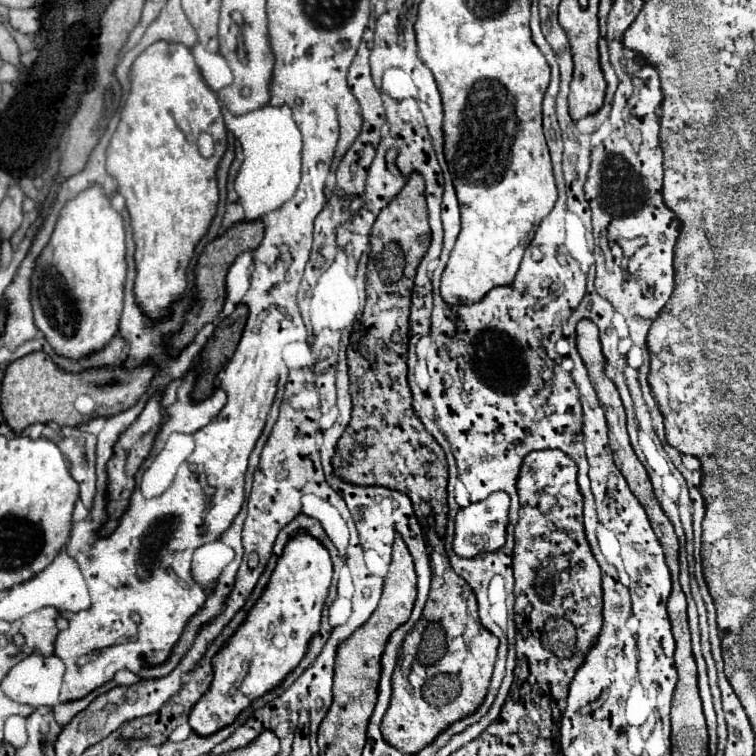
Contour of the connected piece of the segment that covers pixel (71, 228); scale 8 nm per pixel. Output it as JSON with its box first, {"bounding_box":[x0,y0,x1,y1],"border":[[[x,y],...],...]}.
{"bounding_box":[31,185,127,359],"border":[[[95,185],[79,193],[63,207],[53,237],[37,259],[37,267],[31,277],[31,303],[35,313],[35,325],[43,331],[57,355],[67,359],[83,359],[109,345],[109,341],[117,335],[119,329],[125,273],[127,263],[123,219],[111,207],[109,199],[101,193],[101,187]]]}

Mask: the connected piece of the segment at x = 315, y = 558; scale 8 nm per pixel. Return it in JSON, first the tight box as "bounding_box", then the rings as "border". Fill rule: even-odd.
{"bounding_box":[189,535,333,737],"border":[[[297,535],[297,539],[289,541],[289,547],[285,547],[277,561],[267,589],[249,611],[247,621],[213,657],[213,683],[189,715],[189,725],[197,735],[209,737],[231,725],[241,711],[281,685],[283,679],[299,665],[311,639],[319,633],[321,611],[331,587],[331,575],[333,565],[329,551],[325,551],[317,539]]]}

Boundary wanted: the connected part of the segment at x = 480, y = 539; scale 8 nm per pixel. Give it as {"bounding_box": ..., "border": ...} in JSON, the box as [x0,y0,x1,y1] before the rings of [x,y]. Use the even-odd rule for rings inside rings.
{"bounding_box":[455,491,509,553],"border":[[[495,491],[487,499],[479,503],[471,503],[469,507],[459,509],[455,519],[455,553],[479,553],[489,549],[501,549],[505,543],[505,529],[507,529],[507,511],[509,511],[509,495],[505,491]]]}

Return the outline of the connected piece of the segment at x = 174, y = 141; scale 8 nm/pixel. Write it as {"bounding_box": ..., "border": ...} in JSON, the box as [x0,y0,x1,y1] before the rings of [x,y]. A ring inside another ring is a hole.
{"bounding_box":[107,43,227,321],"border":[[[153,43],[147,47],[131,69],[131,93],[121,111],[119,127],[107,149],[107,173],[117,181],[117,191],[127,201],[127,211],[133,227],[135,241],[135,301],[141,313],[151,321],[161,321],[173,315],[171,305],[181,301],[187,291],[187,269],[191,265],[197,243],[207,235],[211,221],[217,213],[219,189],[217,167],[227,151],[227,129],[221,113],[219,97],[203,81],[201,71],[187,47],[169,43]],[[201,131],[209,133],[215,141],[215,153],[205,159],[197,149]]]}

